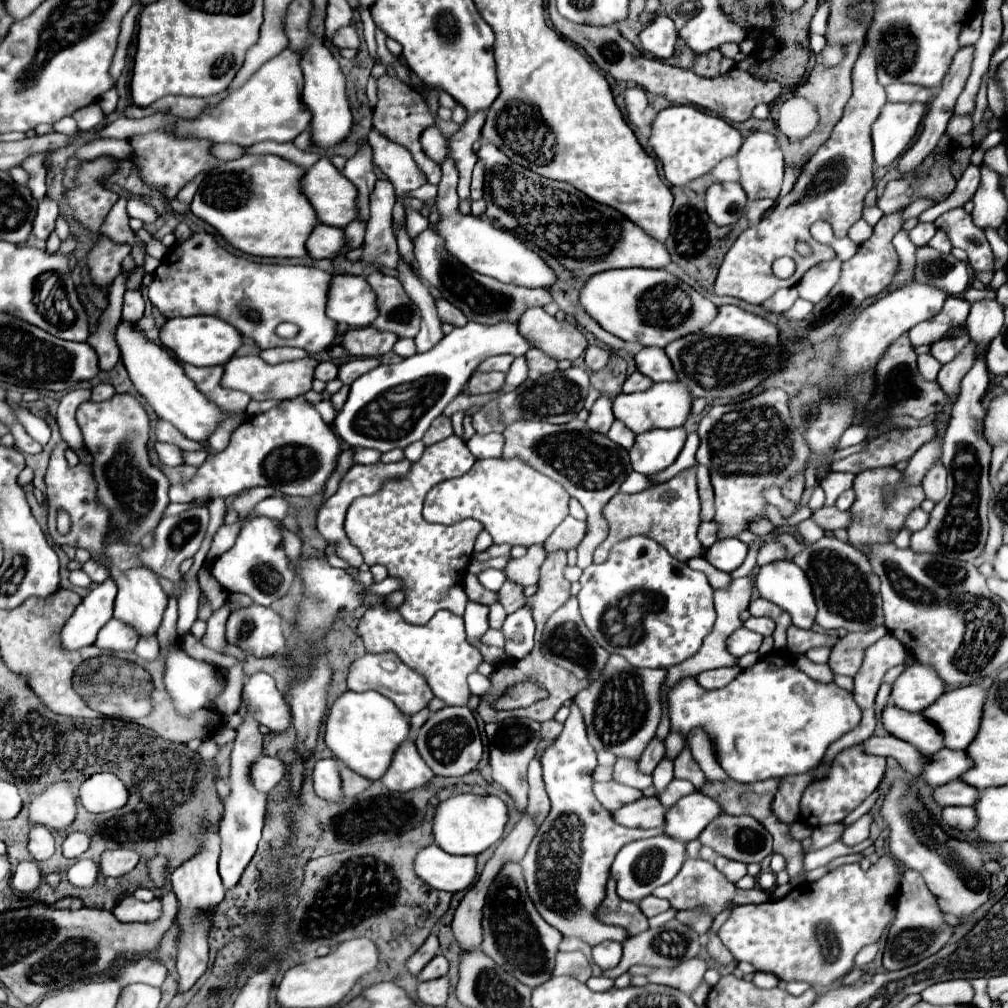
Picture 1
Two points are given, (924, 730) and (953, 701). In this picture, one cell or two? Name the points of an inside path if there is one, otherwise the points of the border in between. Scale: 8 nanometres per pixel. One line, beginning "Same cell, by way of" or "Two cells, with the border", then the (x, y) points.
Two cells, with the border (922, 714), (922, 716), (925, 716), (929, 721), (932, 721), (943, 732), (945, 748)

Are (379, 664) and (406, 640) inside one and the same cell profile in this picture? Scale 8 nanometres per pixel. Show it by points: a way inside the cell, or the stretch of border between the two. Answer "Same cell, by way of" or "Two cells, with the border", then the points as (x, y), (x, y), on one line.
Two cells, with the border (368, 654), (394, 653), (407, 667), (410, 667), (421, 677), (425, 678), (434, 696)

